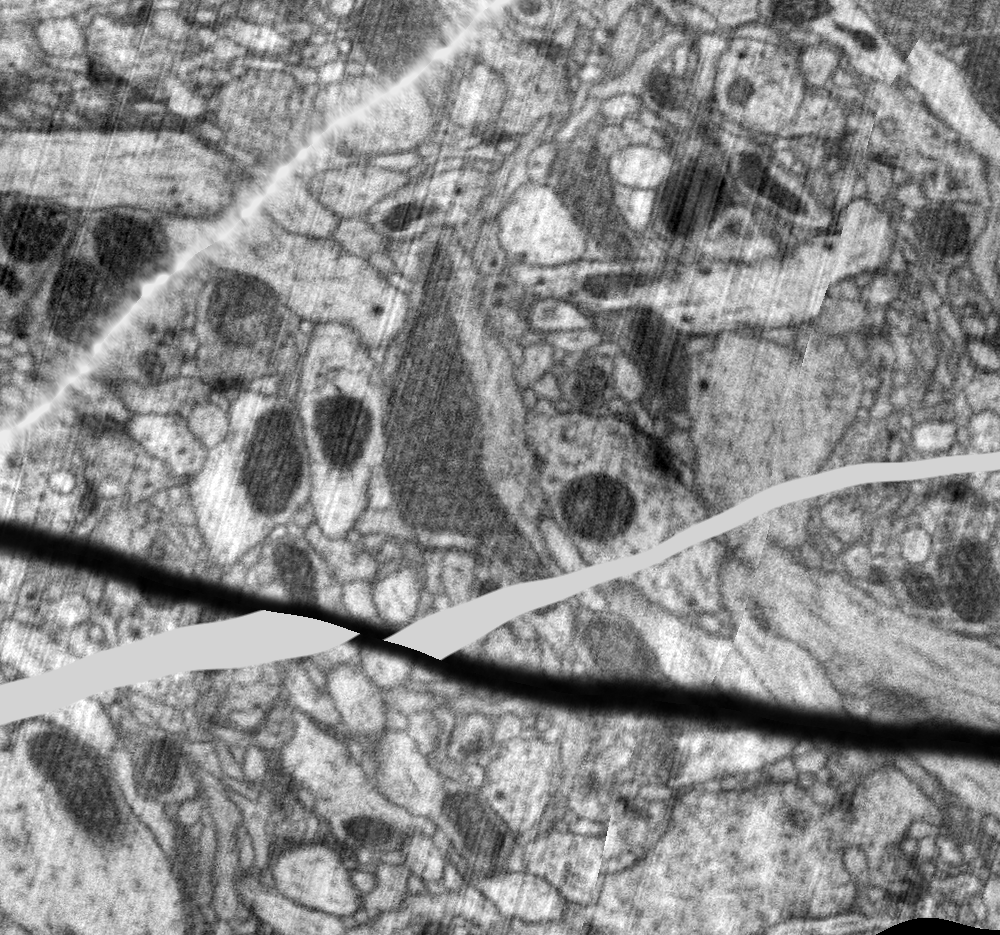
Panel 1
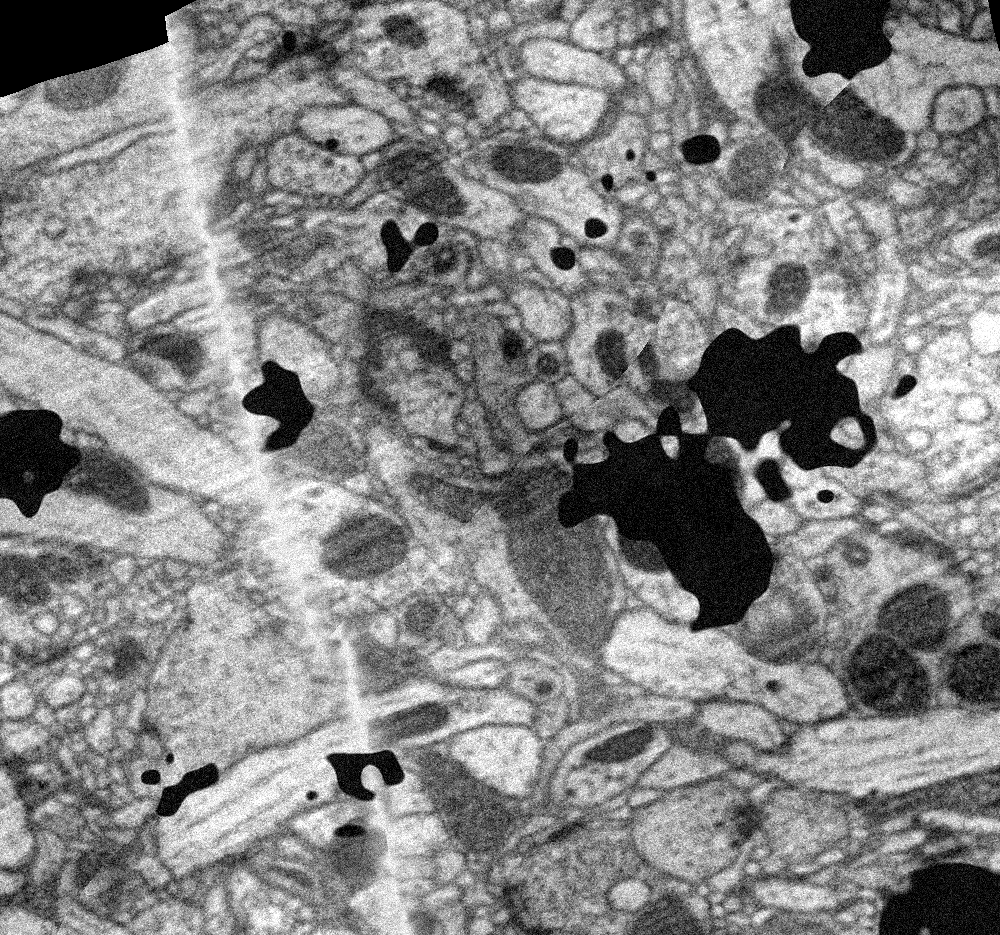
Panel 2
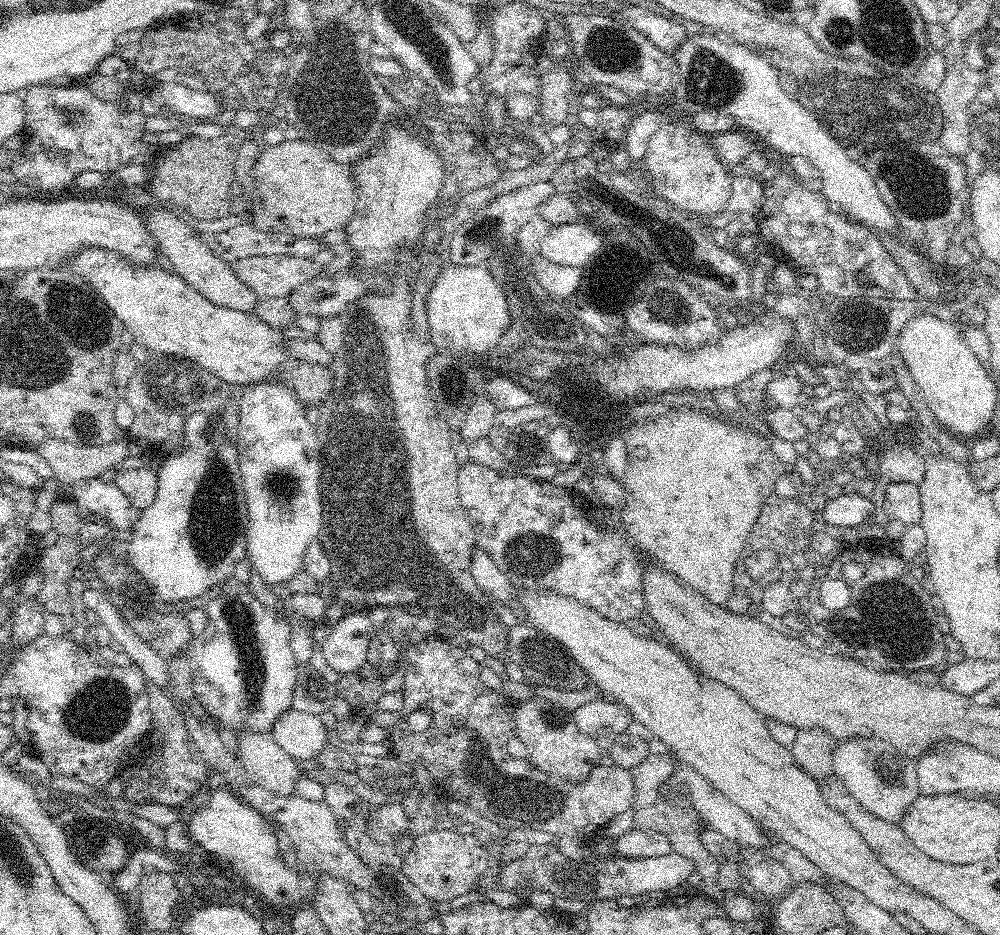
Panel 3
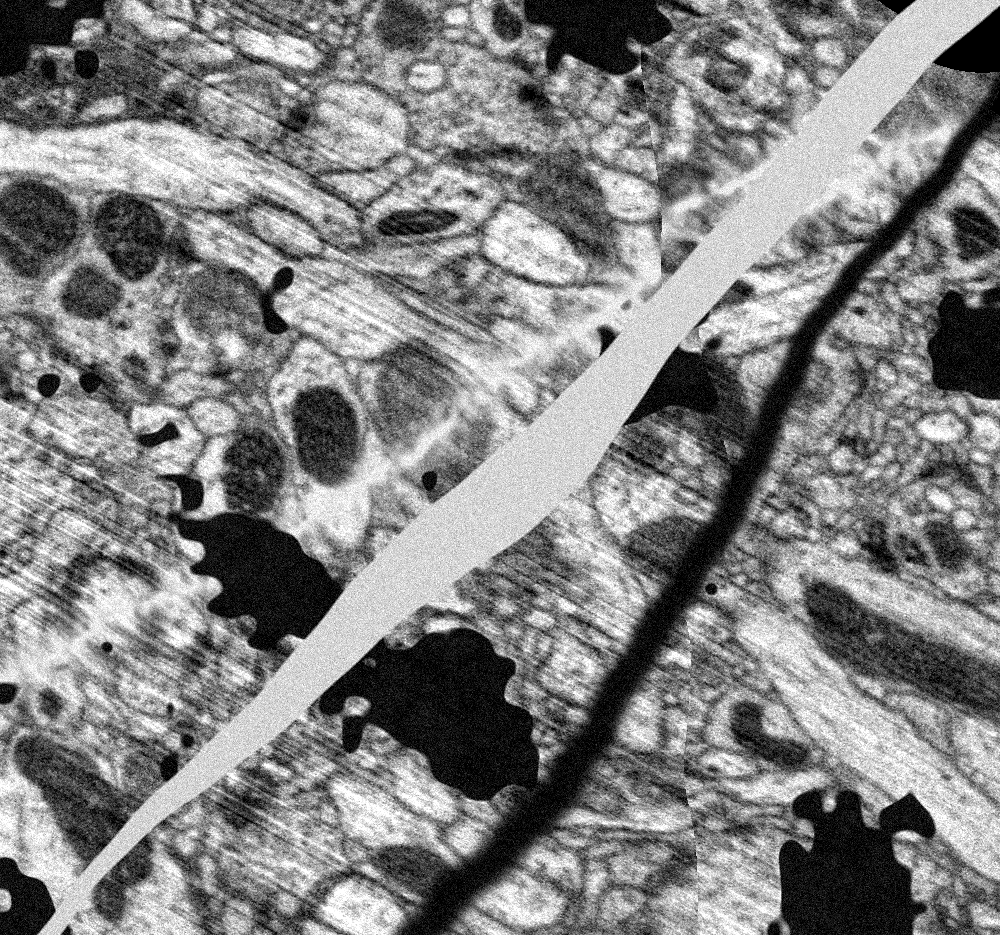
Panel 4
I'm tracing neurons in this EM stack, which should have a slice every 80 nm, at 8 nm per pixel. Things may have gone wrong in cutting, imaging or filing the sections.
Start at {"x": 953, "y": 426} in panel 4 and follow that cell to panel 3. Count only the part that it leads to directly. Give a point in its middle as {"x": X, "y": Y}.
{"x": 848, "y": 512}

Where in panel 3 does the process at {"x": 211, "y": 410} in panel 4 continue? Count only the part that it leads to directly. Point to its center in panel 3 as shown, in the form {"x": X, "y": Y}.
{"x": 141, "y": 485}

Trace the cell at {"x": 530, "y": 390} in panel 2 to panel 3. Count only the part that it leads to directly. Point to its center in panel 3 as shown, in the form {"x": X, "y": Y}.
{"x": 347, "y": 647}

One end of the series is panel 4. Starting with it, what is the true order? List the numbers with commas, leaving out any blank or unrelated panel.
4, 2, 1, 3

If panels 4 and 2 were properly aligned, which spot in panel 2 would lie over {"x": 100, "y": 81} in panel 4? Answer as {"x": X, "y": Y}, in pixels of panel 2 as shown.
{"x": 951, "y": 819}

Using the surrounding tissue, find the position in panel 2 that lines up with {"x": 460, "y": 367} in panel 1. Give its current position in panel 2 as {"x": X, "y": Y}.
{"x": 549, "y": 616}

